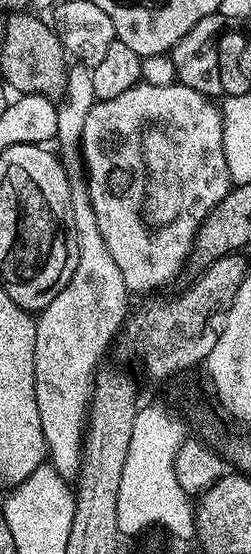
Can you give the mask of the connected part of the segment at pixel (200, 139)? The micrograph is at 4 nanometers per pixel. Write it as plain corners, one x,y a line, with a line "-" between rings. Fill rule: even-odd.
141,83
130,87
130,91
122,91
122,95
118,95
114,99
106,99
105,101
97,101
94,107
90,107
90,115
86,115
86,127
82,131
82,139
80,140
80,152
82,154
82,165
84,175
88,183
88,194
90,195
90,203
94,207
94,219
98,219
98,231
102,231
102,239
106,239
106,247
110,247
110,255
114,258
114,263
118,263
118,271
122,271
122,283
126,283
129,294
148,293
151,289
160,289
163,285
168,285
176,277
176,272
185,264
189,264
192,255
192,244
196,241
196,232
202,227
202,223
210,215
210,211
214,211
214,207
218,207
218,203
222,203
222,199
226,199
228,192
234,187
234,178
227,169
226,155
223,154
223,115
221,106
217,104
213,98
204,97
198,91
194,91
190,87
179,83
171,83
172,85
147,85

